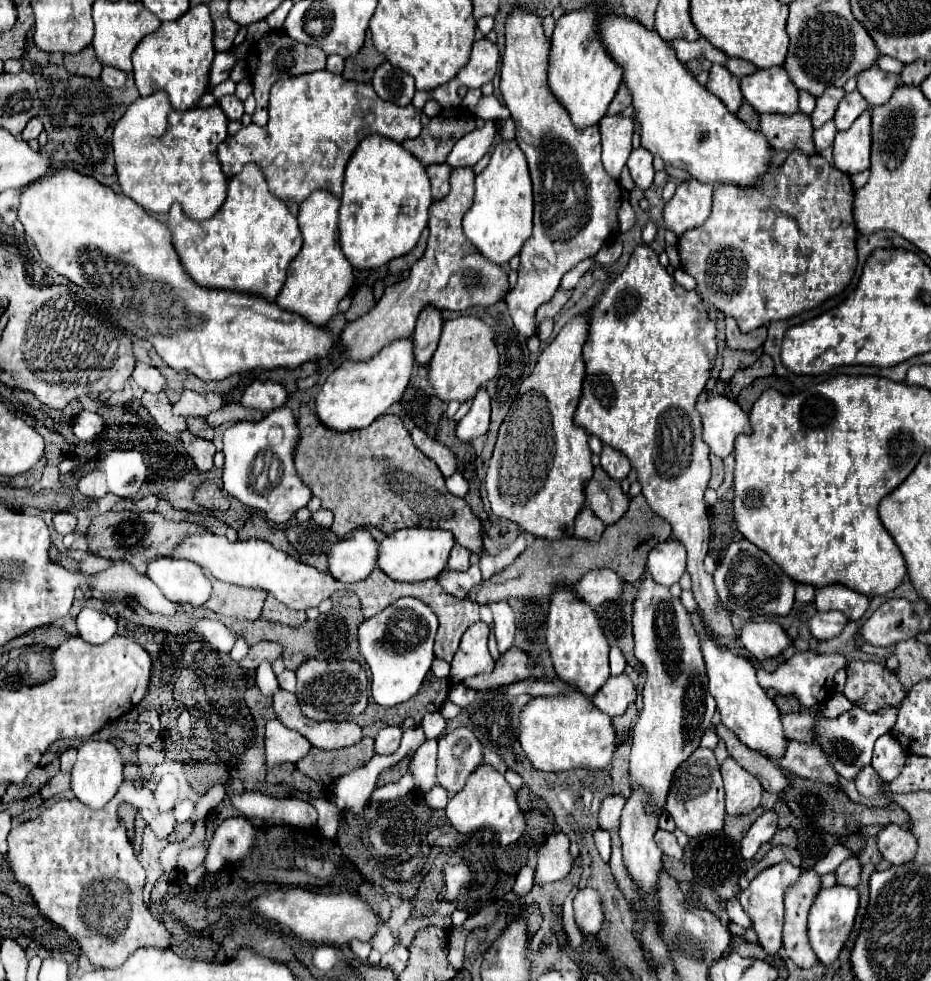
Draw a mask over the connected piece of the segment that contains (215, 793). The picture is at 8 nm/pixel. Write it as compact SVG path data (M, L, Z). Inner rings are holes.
M213 785L199 801L199 817L207 815L213 807L217 807L221 801L225 799L225 791L223 791L223 785Z

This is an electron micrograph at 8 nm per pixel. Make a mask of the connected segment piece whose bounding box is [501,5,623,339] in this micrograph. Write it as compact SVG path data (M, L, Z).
M515 5L505 23L501 93L517 127L515 139L529 163L535 197L535 225L521 249L517 285L507 295L505 303L515 329L525 339L535 335L535 311L553 297L561 277L585 257L597 255L619 229L617 211L623 201L617 181L603 169L599 125L577 129L567 109L551 93L547 85L549 53L551 39L543 31L543 19L535 11Z

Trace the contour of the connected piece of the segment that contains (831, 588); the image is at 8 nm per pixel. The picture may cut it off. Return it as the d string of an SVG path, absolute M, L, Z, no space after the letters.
M827 585L817 589L817 597L815 597L815 609L817 611L841 611L845 613L847 619L851 621L859 621L863 617L863 613L867 611L867 597L861 593L855 593L851 589L847 589L845 585Z

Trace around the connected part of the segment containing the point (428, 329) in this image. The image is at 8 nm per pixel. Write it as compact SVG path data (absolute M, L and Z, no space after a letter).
M425 307L417 319L417 327L413 333L413 353L415 353L415 361L421 367L427 367L431 361L437 349L441 327L443 327L443 319L439 309Z

